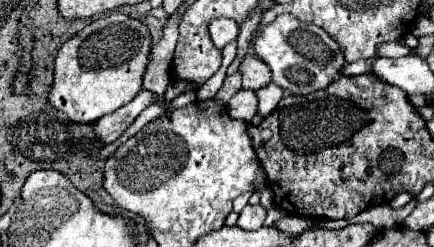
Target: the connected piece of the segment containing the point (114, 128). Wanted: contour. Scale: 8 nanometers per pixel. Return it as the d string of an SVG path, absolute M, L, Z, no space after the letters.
M141 91L131 103L123 105L123 109L117 109L115 113L107 115L107 117L99 117L99 121L93 123L93 131L95 131L95 139L103 145L115 141L133 121L135 117L149 107L149 103L153 101L155 93L151 91Z

